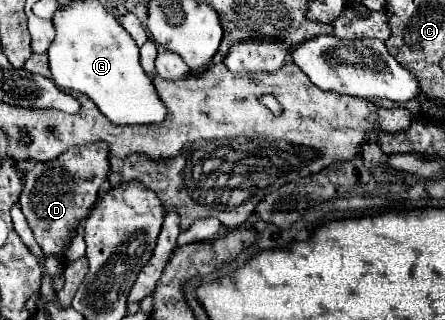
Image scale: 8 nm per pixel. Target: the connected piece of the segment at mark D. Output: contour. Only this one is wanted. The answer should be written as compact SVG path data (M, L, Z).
M102 141L88 143L86 157L82 155L82 151L64 151L56 159L36 163L34 169L26 171L20 205L26 215L28 227L32 229L36 243L42 247L46 257L58 257L68 249L70 241L76 237L76 227L86 219L92 205L96 203L108 171L108 143Z

